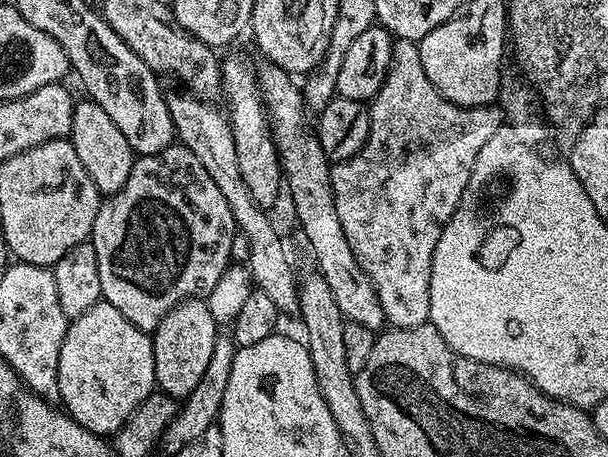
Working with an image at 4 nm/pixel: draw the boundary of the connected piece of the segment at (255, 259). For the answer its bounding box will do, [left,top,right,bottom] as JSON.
[163,82,299,313]

